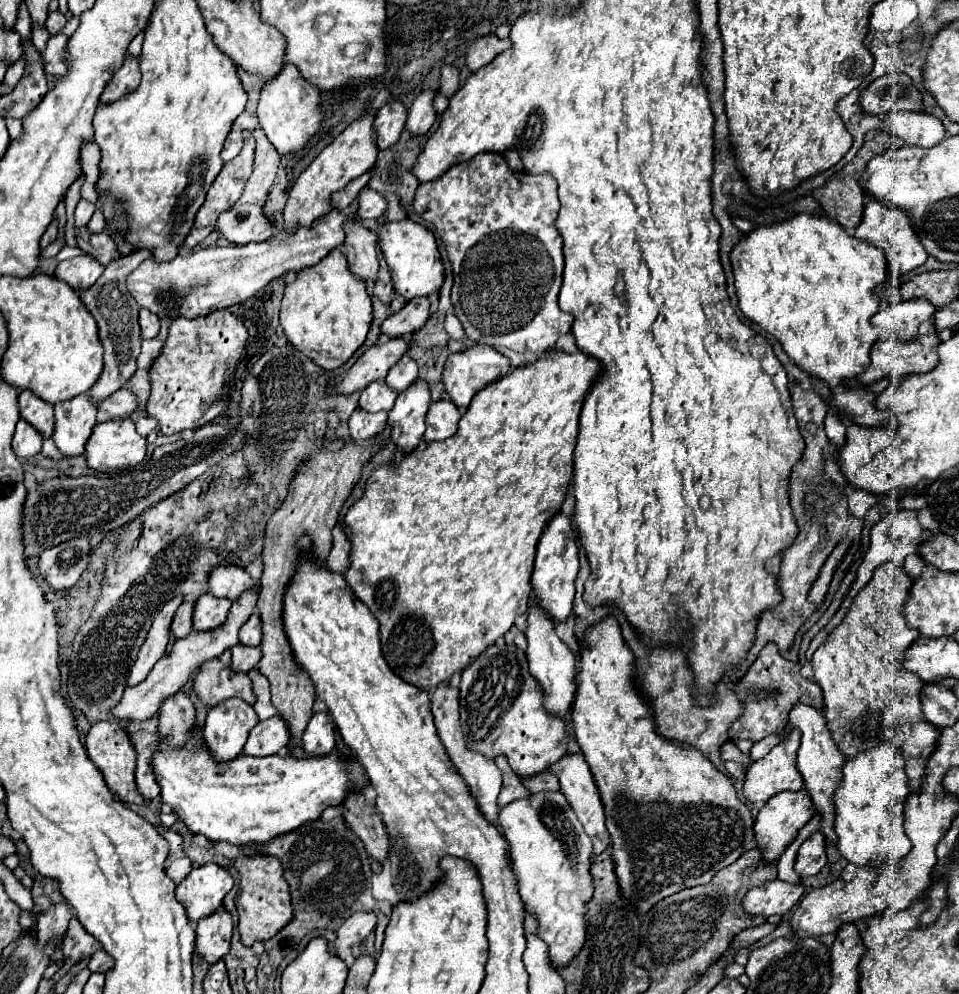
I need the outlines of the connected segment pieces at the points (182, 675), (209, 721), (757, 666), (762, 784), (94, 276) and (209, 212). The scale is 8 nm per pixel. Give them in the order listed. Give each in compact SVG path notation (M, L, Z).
M256 590L244 592L244 596L232 604L232 612L230 612L228 624L224 624L224 628L216 628L216 632L190 632L186 638L178 638L172 652L168 656L164 656L164 660L156 662L156 668L152 668L152 672L148 674L148 680L144 680L144 684L138 684L136 688L126 688L122 700L112 708L110 714L118 720L148 720L148 718L152 718L160 710L162 702L168 696L172 696L184 688L184 684L188 682L190 674L196 668L200 668L206 660L220 656L226 648L232 648L238 642L238 630L240 630L240 626L244 626L244 620L248 620L250 614L254 612L256 598L258 598Z
M240 698L214 706L204 724L204 744L216 762L228 762L242 754L250 728L258 716L250 704Z
M774 644L762 648L762 652L758 654L756 662L750 666L746 676L736 684L736 694L744 702L744 716L740 716L740 720L736 720L736 724L732 726L730 732L732 740L748 738L752 742L758 742L768 734L782 732L788 724L788 714L796 704L810 704L820 710L824 706L820 686L816 682L802 678L800 666L782 658Z
M792 730L788 738L774 746L764 758L756 760L746 770L744 796L752 804L766 802L774 794L784 790L802 790L804 780L796 768L796 750L800 744L800 732Z
M82 254L60 262L56 266L54 276L70 284L74 290L86 290L100 278L102 272L104 272L104 266L96 258Z
M242 132L242 136L244 136L244 146L242 146L242 150L240 150L240 154L232 160L232 162L228 162L228 164L224 164L224 168L222 168L222 172L216 176L216 180L214 180L214 184L210 186L210 190L208 190L208 196L206 196L206 202L202 204L202 208L198 210L198 214L196 214L196 218L194 218L194 226L192 226L192 230L190 230L190 234L188 234L188 238L184 240L184 244L182 244L182 248L186 248L186 250L192 250L196 244L200 244L210 232L214 232L216 230L216 220L218 220L218 216L224 212L224 210L228 210L228 208L232 208L234 206L234 202L242 196L242 190L244 190L244 186L246 186L246 182L248 182L248 178L250 178L250 174L252 174L252 164L254 164L254 140L252 140L252 134L250 132Z

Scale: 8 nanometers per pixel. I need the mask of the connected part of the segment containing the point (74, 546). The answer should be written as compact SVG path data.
M88 538L68 540L68 544L44 550L38 560L40 576L52 590L68 590L86 570L88 552Z

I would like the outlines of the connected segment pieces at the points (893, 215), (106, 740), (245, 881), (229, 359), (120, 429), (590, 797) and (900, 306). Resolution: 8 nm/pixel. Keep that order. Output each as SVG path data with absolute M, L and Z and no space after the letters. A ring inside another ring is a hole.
M872 198L866 204L862 222L856 228L856 238L864 240L864 242L870 242L872 246L876 246L884 252L888 270L887 280L894 284L900 282L900 276L920 268L928 258L928 254L924 256L924 246L916 238L916 232L912 230L910 218L904 212L900 212L900 208L894 208L892 204L876 200L876 198Z
M96 722L88 736L86 736L86 752L88 758L100 768L108 788L124 802L124 804L148 804L148 800L138 792L134 782L134 770L136 770L136 750L130 742L130 736L126 732L124 722Z
M250 856L250 858L236 858L234 860L236 870L240 872L240 892L236 896L236 908L238 908L238 932L244 946L252 946L254 942L264 942L276 936L280 928L290 924L292 920L292 898L290 898L290 886L284 880L282 864L274 856Z
M230 310L210 312L200 318L176 318L150 378L152 394L148 414L158 420L162 434L178 434L204 426L204 410L222 398L228 364L238 364L248 340L244 322Z
M112 418L96 424L88 444L88 466L98 472L132 468L146 458L146 438L140 436L130 418Z
M566 754L562 760L558 760L552 768L550 768L552 774L558 776L560 780L560 786L562 786L562 794L566 796L568 804L572 806L572 810L576 812L578 820L582 822L586 834L590 836L592 844L594 844L594 854L602 854L604 850L610 848L610 834L604 826L604 808L602 808L602 800L598 796L598 788L594 784L594 778L592 778L592 772L584 760L582 754Z
M924 298L904 300L878 310L876 316L872 316L872 324L886 328L890 334L896 334L902 342L906 342L918 334L918 326L934 312L936 306Z

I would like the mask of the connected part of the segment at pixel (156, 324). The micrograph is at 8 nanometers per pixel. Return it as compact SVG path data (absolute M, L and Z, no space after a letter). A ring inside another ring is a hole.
M140 310L140 328L142 328L142 338L156 338L160 332L160 318L154 312Z

